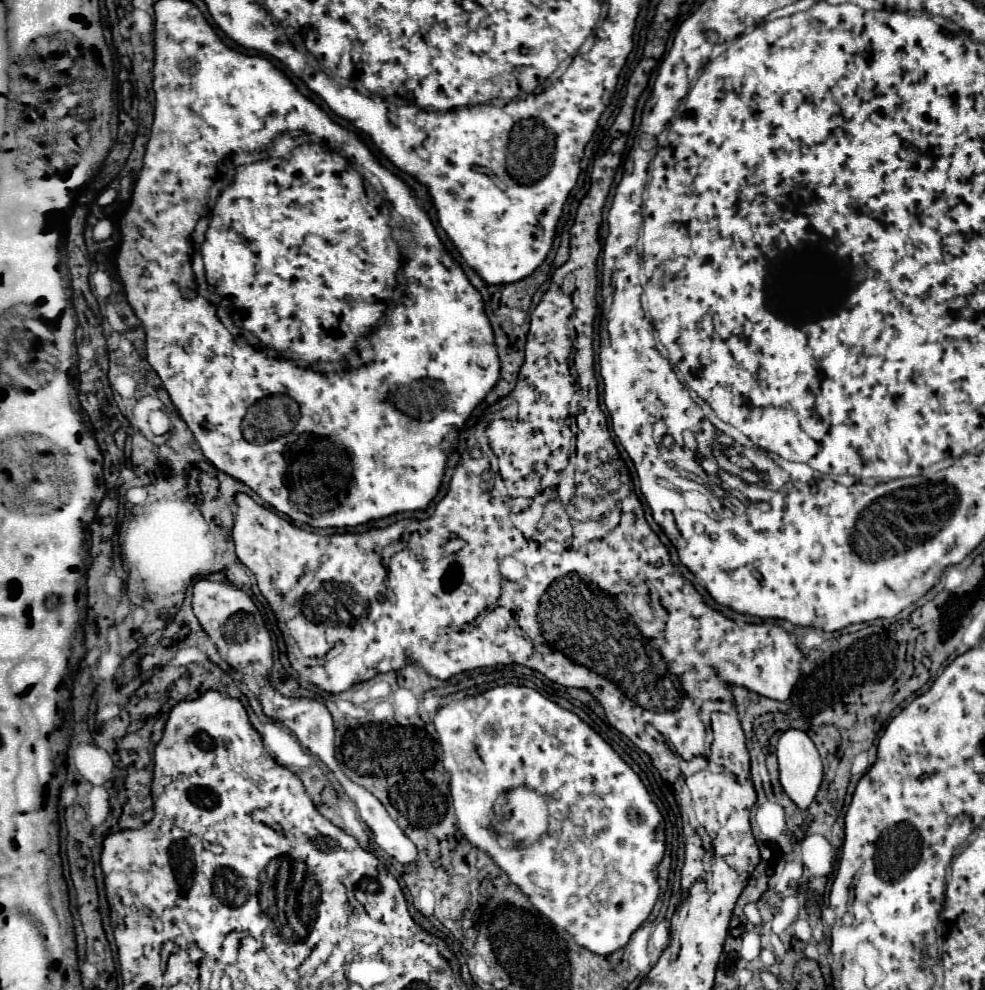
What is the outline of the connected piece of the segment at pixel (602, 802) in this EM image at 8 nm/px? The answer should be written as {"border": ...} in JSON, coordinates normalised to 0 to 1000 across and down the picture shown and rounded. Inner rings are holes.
{"border":[[[506,693],[491,701],[459,709],[445,717],[441,733],[451,758],[451,776],[457,780],[457,802],[471,844],[483,844],[479,846],[483,855],[502,867],[548,923],[579,941],[585,954],[609,966],[634,958],[642,941],[664,917],[670,903],[664,877],[674,865],[674,836],[670,842],[674,828],[648,782],[585,721],[534,693]],[[526,794],[544,798],[558,808],[558,836],[540,855],[514,859],[499,844],[495,828],[508,800]]]}

